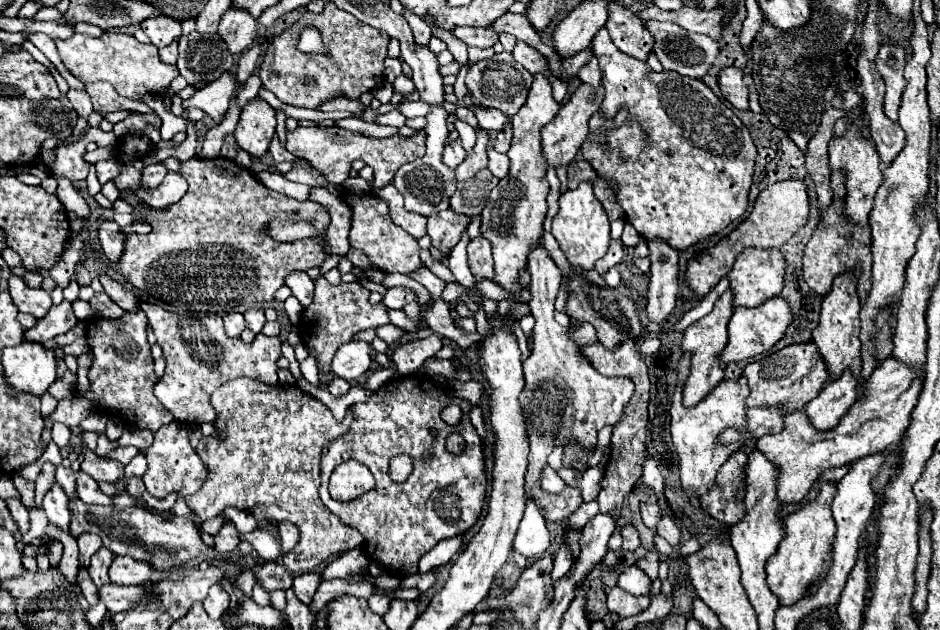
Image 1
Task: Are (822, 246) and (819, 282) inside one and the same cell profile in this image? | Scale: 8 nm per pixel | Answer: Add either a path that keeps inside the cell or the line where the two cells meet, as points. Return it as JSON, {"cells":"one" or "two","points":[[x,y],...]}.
{"cells":"one","points":[[822,264]]}

